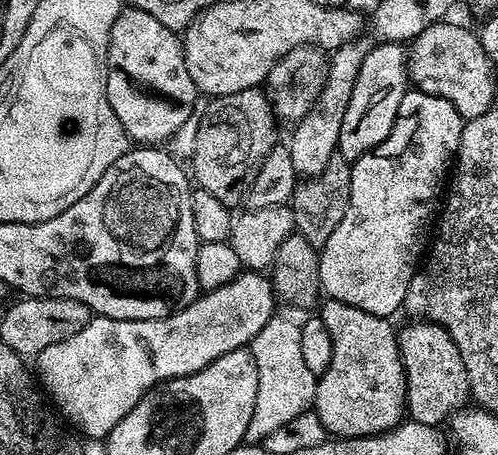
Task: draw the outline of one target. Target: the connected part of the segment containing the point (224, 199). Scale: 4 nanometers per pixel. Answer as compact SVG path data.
M260 87L239 90L235 94L227 94L226 96L214 96L208 103L209 105L206 106L205 113L201 116L201 121L197 124L197 133L193 136L193 172L191 168L191 176L195 181L196 187L207 190L207 194L219 198L219 202L228 206L235 206L237 203L240 205L244 201L246 194L249 193L251 182L255 182L255 174L259 174L259 166L265 160L266 154L273 149L275 143L275 137L273 137L273 124L275 125L273 108L269 105L268 95Z

